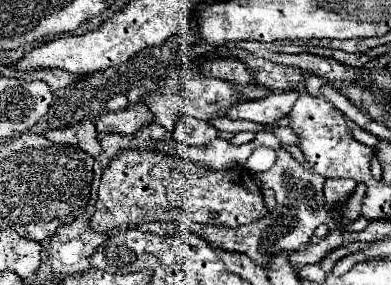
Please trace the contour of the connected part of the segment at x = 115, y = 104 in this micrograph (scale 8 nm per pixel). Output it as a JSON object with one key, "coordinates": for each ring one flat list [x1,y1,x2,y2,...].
{"coordinates":[[115,95,107,99,105,106,109,111,118,111,122,109,127,109,129,107,130,101,124,95]]}

